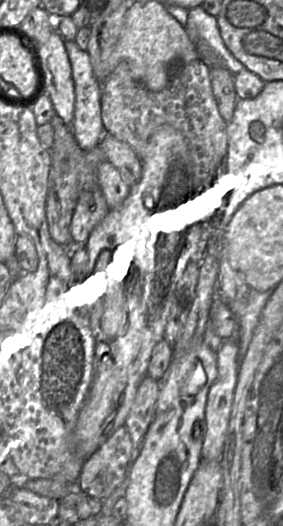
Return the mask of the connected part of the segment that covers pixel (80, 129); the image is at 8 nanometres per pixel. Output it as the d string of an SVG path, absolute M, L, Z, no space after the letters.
M65 40L64 44L71 63L75 86L73 135L79 147L84 152L89 152L100 144L105 134L108 134L101 116L101 86L94 75L88 52L81 50L74 41Z

